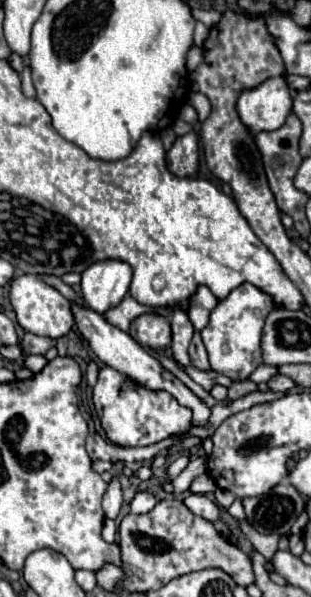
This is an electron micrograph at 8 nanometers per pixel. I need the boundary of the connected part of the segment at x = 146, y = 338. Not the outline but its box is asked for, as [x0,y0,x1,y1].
[132,313,170,349]

